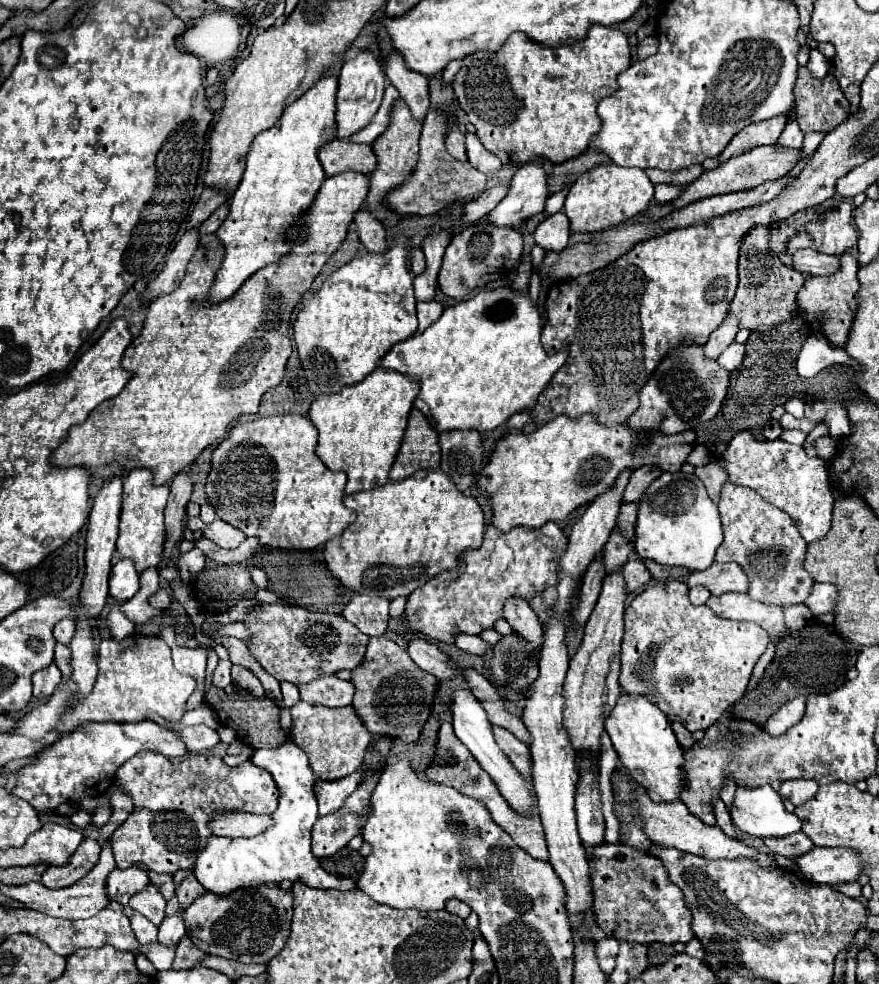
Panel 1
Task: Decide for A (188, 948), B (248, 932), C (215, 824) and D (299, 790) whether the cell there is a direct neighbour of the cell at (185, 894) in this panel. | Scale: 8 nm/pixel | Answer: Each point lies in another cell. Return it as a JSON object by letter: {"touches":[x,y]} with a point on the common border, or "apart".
{"A":"apart","B":{"touches":[195,899]},"C":"apart","D":{"touches":[199,881]}}

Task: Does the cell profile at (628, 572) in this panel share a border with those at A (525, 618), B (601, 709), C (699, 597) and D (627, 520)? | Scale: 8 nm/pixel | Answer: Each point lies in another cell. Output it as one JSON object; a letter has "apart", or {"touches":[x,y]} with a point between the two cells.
{"A":"apart","B":{"touches":[623,581]},"C":"apart","D":"apart"}

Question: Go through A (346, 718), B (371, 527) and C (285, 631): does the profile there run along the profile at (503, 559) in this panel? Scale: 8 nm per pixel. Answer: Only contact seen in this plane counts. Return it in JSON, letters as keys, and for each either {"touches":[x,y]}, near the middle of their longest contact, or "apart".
{"A":"apart","B":{"touches":[450,569]},"C":"apart"}

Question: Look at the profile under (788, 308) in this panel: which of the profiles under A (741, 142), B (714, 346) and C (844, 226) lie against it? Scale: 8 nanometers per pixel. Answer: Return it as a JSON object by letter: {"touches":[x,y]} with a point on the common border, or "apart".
{"A":"apart","B":{"touches":[736,318]},"C":{"touches":[774,253]}}

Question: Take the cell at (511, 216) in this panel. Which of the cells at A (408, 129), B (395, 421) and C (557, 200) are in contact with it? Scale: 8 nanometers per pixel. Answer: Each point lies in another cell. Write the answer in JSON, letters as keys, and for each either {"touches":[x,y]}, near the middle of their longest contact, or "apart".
{"A":"apart","B":"apart","C":{"touches":[544,203]}}

